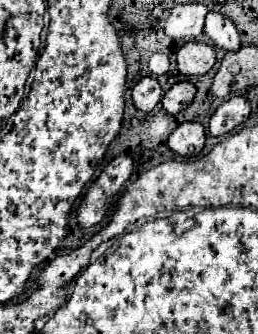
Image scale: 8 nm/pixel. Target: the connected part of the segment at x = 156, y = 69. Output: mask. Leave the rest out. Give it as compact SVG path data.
M155 53L151 59L149 59L149 71L153 77L159 77L163 73L169 71L169 57L167 55L161 55L161 53Z

